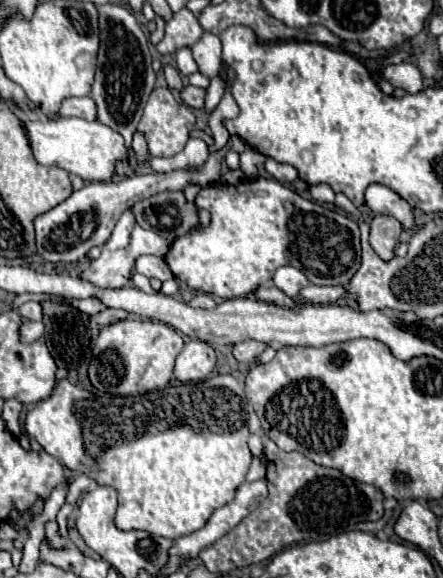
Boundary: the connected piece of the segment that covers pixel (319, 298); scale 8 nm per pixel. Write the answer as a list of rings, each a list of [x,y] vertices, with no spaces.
[[[308,285],[300,291],[300,299],[314,303],[314,305],[326,305],[326,303],[336,303],[346,295],[346,287],[318,287],[318,285]]]

